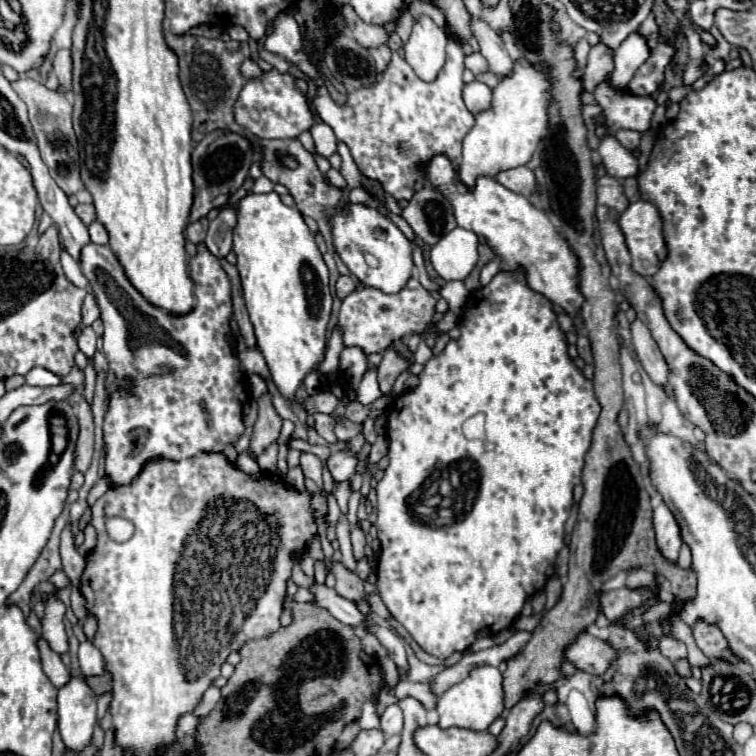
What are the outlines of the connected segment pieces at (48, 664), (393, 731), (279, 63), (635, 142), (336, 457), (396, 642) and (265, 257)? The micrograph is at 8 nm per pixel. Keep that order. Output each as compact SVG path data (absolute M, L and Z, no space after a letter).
M38 639L38 649L40 649L40 659L42 659L42 669L48 675L48 679L56 685L62 687L68 683L70 679L70 671L64 667L62 659L58 653L54 653L50 649L50 645L46 645L46 639Z
M398 705L386 707L386 711L380 717L380 723L382 723L382 731L386 737L400 735L402 733L402 709Z
M260 49L260 59L264 59L266 63L270 63L272 67L276 67L276 69L282 71L282 73L286 73L286 71L290 69L290 63L288 63L282 55L270 53L270 51L266 51L266 49Z
M618 131L618 133L616 133L616 139L618 139L630 153L634 153L634 151L638 149L638 145L640 145L640 133L638 133L638 131Z
M350 449L336 451L328 459L328 469L332 471L334 481L350 479L356 473L356 465L358 465L358 457L354 457L354 453Z
M372 625L370 633L374 633L380 643L388 649L390 659L396 663L396 667L404 673L402 677L406 677L408 673L408 661L406 661L406 649L404 649L404 641L390 629L390 627L380 627L380 625Z
M250 193L238 203L238 225L234 229L234 253L244 289L244 301L254 325L256 345L262 351L274 385L284 399L294 399L304 377L324 361L326 331L332 313L332 293L328 287L328 267L316 247L314 235L294 207L286 207L278 193Z

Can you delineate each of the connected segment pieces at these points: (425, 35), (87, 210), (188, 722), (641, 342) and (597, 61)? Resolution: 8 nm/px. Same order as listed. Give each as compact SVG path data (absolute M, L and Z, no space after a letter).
M430 17L414 23L408 43L404 45L406 61L422 81L434 81L446 59L448 35Z
M76 205L76 213L82 219L84 225L90 225L96 219L96 211L94 205Z
M182 715L180 719L178 719L178 725L176 725L176 729L180 731L180 733L196 733L196 725L198 725L198 721L200 721L200 717L196 717L196 715Z
M634 319L630 323L630 333L632 333L632 345L636 349L636 355L644 367L644 371L650 375L650 379L658 385L666 385L668 383L668 367L666 361L656 345L656 341L652 339L650 331L646 329L646 325L640 319Z
M594 45L588 53L588 63L586 63L586 69L584 69L584 75L582 75L582 83L584 83L584 89L588 93L594 93L594 89L608 81L608 77L612 75L614 71L614 61L612 61L612 49L608 45Z

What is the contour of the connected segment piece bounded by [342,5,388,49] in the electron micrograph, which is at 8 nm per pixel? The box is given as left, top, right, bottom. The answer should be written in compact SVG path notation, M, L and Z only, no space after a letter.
M342 5L342 15L346 19L346 25L350 29L350 33L354 35L354 39L366 47L366 49L376 49L376 47L382 47L388 43L388 33L382 25L370 25L370 23L364 23L356 13L354 9L350 9L350 5Z

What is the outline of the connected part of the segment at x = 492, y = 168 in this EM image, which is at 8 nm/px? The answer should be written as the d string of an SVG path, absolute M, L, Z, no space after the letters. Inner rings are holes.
M524 59L514 63L514 73L502 79L492 91L492 107L476 115L476 125L462 141L464 151L458 179L468 189L474 189L478 177L496 177L498 173L526 165L532 159L532 153L548 129L548 89L550 81L542 71Z

